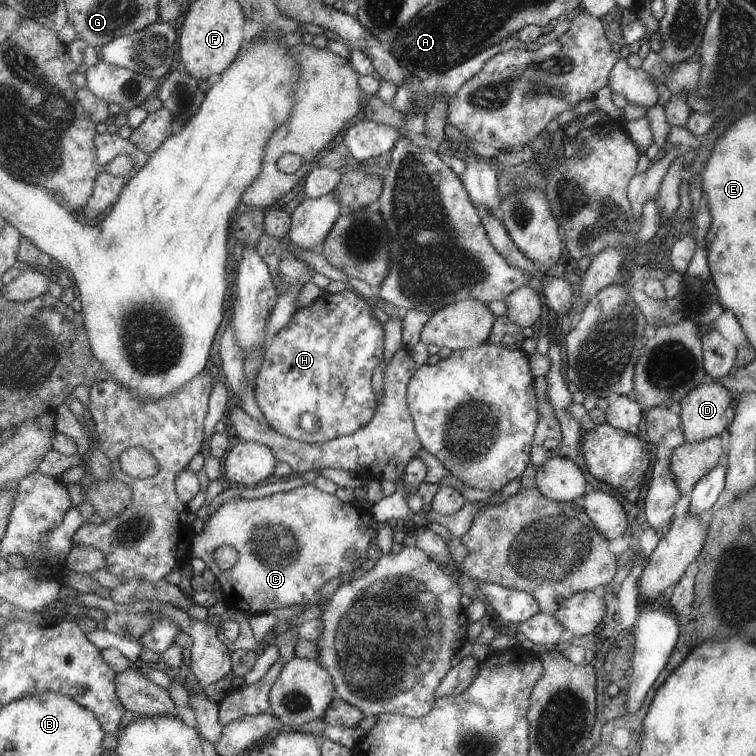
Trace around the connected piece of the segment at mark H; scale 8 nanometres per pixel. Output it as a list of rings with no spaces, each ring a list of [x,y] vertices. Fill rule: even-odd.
[[[350,288],[340,293],[321,294],[307,307],[295,311],[291,322],[272,338],[252,384],[268,424],[278,433],[303,443],[324,443],[353,434],[374,419],[378,401],[371,380],[375,368],[385,362],[386,329],[375,318],[372,304]],[[303,412],[313,412],[318,417],[320,428],[317,432],[311,434],[301,428]]]

